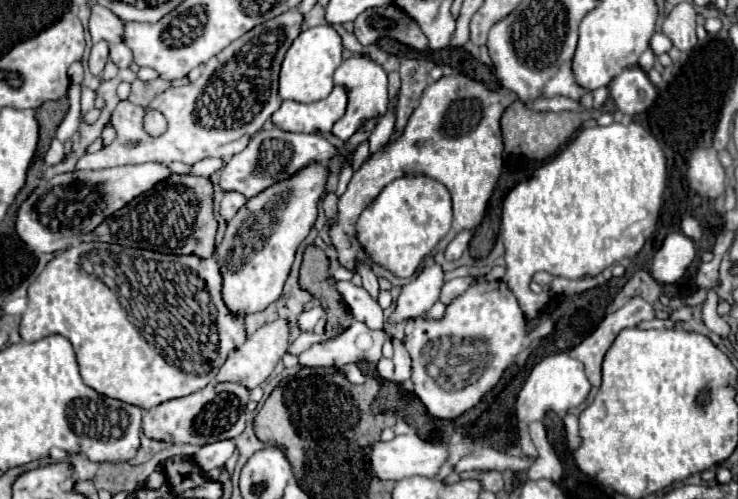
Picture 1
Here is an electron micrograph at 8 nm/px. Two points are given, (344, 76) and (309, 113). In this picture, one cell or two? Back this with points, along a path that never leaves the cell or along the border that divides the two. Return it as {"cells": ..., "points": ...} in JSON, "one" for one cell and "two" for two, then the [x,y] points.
{"cells":"two","points":[[330,135],[334,124],[346,113],[347,106],[346,91],[341,86],[335,86]]}

